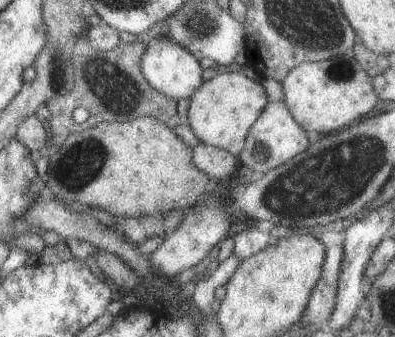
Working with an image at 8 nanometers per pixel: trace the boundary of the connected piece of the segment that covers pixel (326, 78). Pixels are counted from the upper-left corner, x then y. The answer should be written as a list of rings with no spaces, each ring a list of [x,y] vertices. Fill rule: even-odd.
[[[350,49],[328,60],[297,64],[280,83],[283,90],[282,100],[296,124],[306,132],[315,130],[323,136],[341,131],[375,109],[378,97],[372,80]]]

